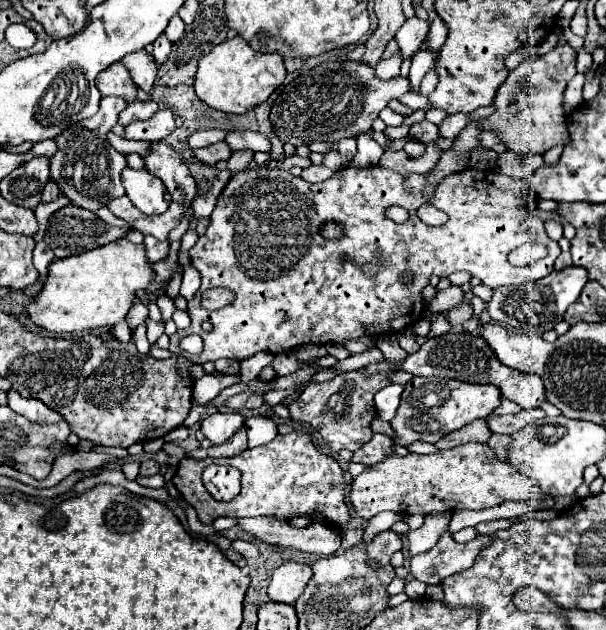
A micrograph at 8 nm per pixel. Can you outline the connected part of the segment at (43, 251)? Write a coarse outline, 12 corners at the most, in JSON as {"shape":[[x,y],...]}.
{"shape":[[45,242],[33,250],[33,264],[47,280],[47,268],[53,262],[53,252]]}

